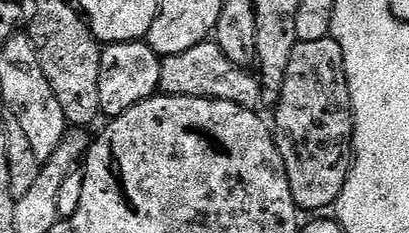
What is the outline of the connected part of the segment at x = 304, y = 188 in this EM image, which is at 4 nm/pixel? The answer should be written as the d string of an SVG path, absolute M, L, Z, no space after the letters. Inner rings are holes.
M327 36L311 42L295 41L288 56L280 100L273 110L274 147L282 158L286 183L292 192L295 206L302 212L326 210L329 206L331 209L337 203L350 175L350 163L354 161L354 115L350 112L350 93L346 87L346 72L342 69L342 53L333 38Z

